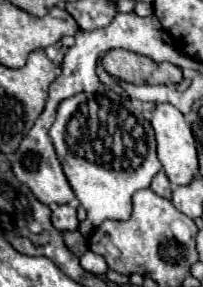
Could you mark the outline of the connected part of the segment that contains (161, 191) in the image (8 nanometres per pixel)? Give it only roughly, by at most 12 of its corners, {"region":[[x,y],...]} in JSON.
{"region":[[164,171],[152,179],[150,189],[160,197],[172,197],[172,185]]}

